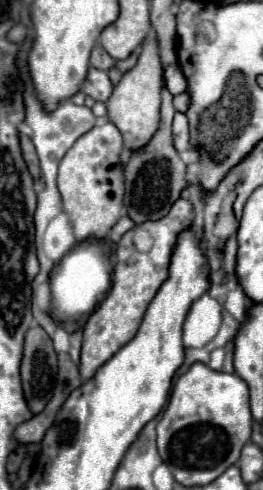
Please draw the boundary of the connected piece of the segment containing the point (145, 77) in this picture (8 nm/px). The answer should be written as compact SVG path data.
M146 41L142 47L138 65L132 67L120 79L120 83L114 87L112 97L106 101L108 119L122 133L122 141L124 141L126 149L130 149L130 151L142 149L156 133L158 123L160 123L160 89L162 89L162 65L160 65L160 57L156 53L156 43Z

